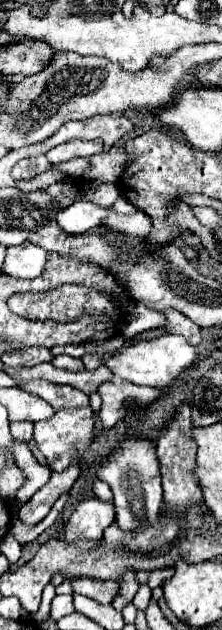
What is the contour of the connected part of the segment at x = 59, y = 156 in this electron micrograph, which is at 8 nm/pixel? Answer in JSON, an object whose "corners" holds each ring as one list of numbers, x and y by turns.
{"corners":[[73,139,73,141,67,141,67,143,53,147,47,153,47,159,53,165,57,165,57,163,63,163,63,161,69,161,69,159,75,159,75,157,91,157,91,155,101,153,101,151,103,151,103,143,99,139,93,139,93,141]]}

